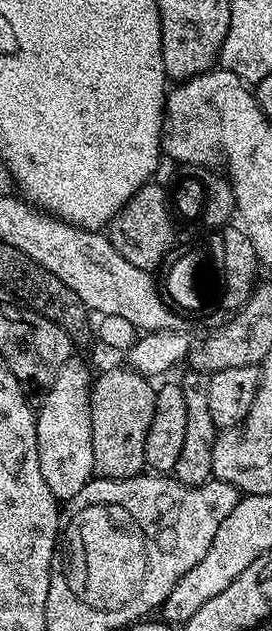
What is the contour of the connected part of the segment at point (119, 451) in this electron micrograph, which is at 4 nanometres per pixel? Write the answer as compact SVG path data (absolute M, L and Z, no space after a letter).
M105 370L94 377L89 391L93 468L103 478L135 478L146 469L147 428L155 416L154 383L134 370Z

